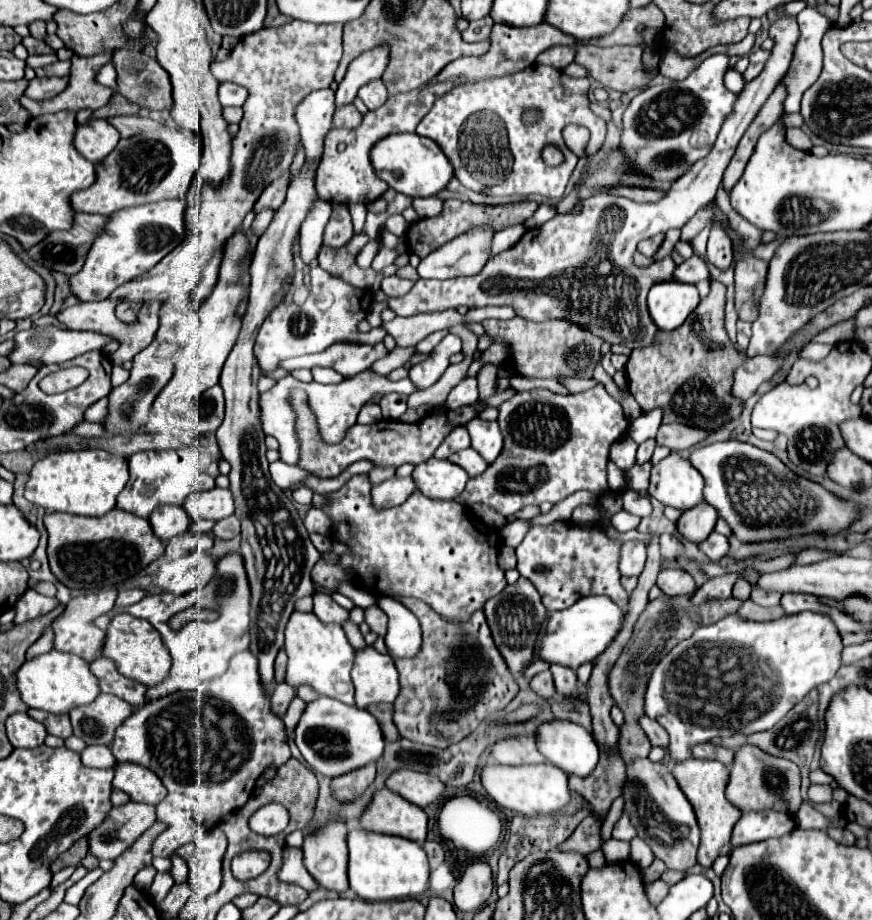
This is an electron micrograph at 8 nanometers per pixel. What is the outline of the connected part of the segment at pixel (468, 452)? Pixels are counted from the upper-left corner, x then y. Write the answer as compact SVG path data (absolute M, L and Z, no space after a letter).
M463 449L463 451L457 451L449 457L451 463L463 467L469 477L475 477L475 475L481 475L485 469L487 469L487 461L473 449Z

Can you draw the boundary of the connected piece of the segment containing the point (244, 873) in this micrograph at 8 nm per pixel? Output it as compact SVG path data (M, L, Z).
M245 851L231 861L231 871L239 881L249 881L269 867L271 855L267 851Z

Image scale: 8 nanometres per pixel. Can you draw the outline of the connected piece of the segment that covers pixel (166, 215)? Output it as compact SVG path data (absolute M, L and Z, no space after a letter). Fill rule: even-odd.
M167 199L147 203L141 207L121 209L109 217L105 227L97 233L85 265L79 273L69 277L71 293L79 301L103 301L123 283L153 269L167 253L171 253L185 239L185 201Z

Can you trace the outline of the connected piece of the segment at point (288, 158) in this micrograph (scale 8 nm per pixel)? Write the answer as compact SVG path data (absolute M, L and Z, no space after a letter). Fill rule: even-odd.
M289 21L283 27L275 29L261 29L251 35L245 35L237 47L231 51L231 55L225 61L213 61L211 71L219 81L231 81L237 85L243 85L249 91L249 97L243 105L243 119L239 123L239 133L233 137L233 149L231 149L231 171L229 177L225 177L225 183L211 185L205 183L201 189L201 211L197 221L193 223L191 235L187 237L187 243L181 243L181 249L177 247L177 255L181 261L193 261L193 265L205 265L209 255L221 247L241 225L245 215L253 209L257 197L263 193L267 183L273 183L279 179L293 163L293 157L299 149L301 135L299 125L295 121L295 107L311 93L323 87L329 87L335 75L335 69L341 61L341 29L343 25L317 25L307 21Z

